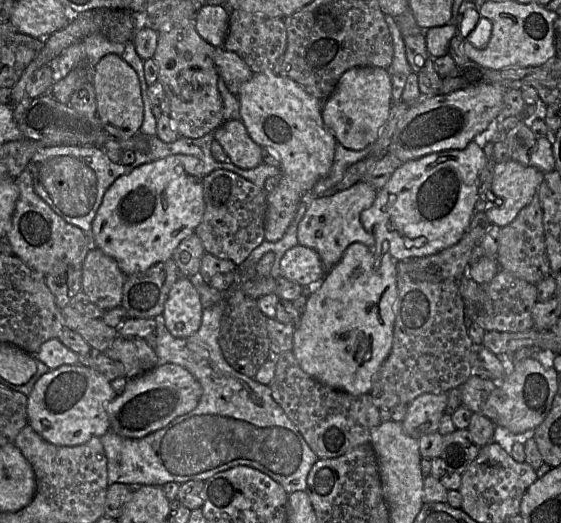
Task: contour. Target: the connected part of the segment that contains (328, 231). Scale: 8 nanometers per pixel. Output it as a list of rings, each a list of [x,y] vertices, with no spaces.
[[[362,180],[351,187],[331,195],[310,197],[306,212],[298,226],[298,243],[314,249],[320,256],[326,272],[329,272],[341,259],[346,249],[360,242],[373,251],[375,239],[361,223],[361,212],[369,208],[378,190]]]

